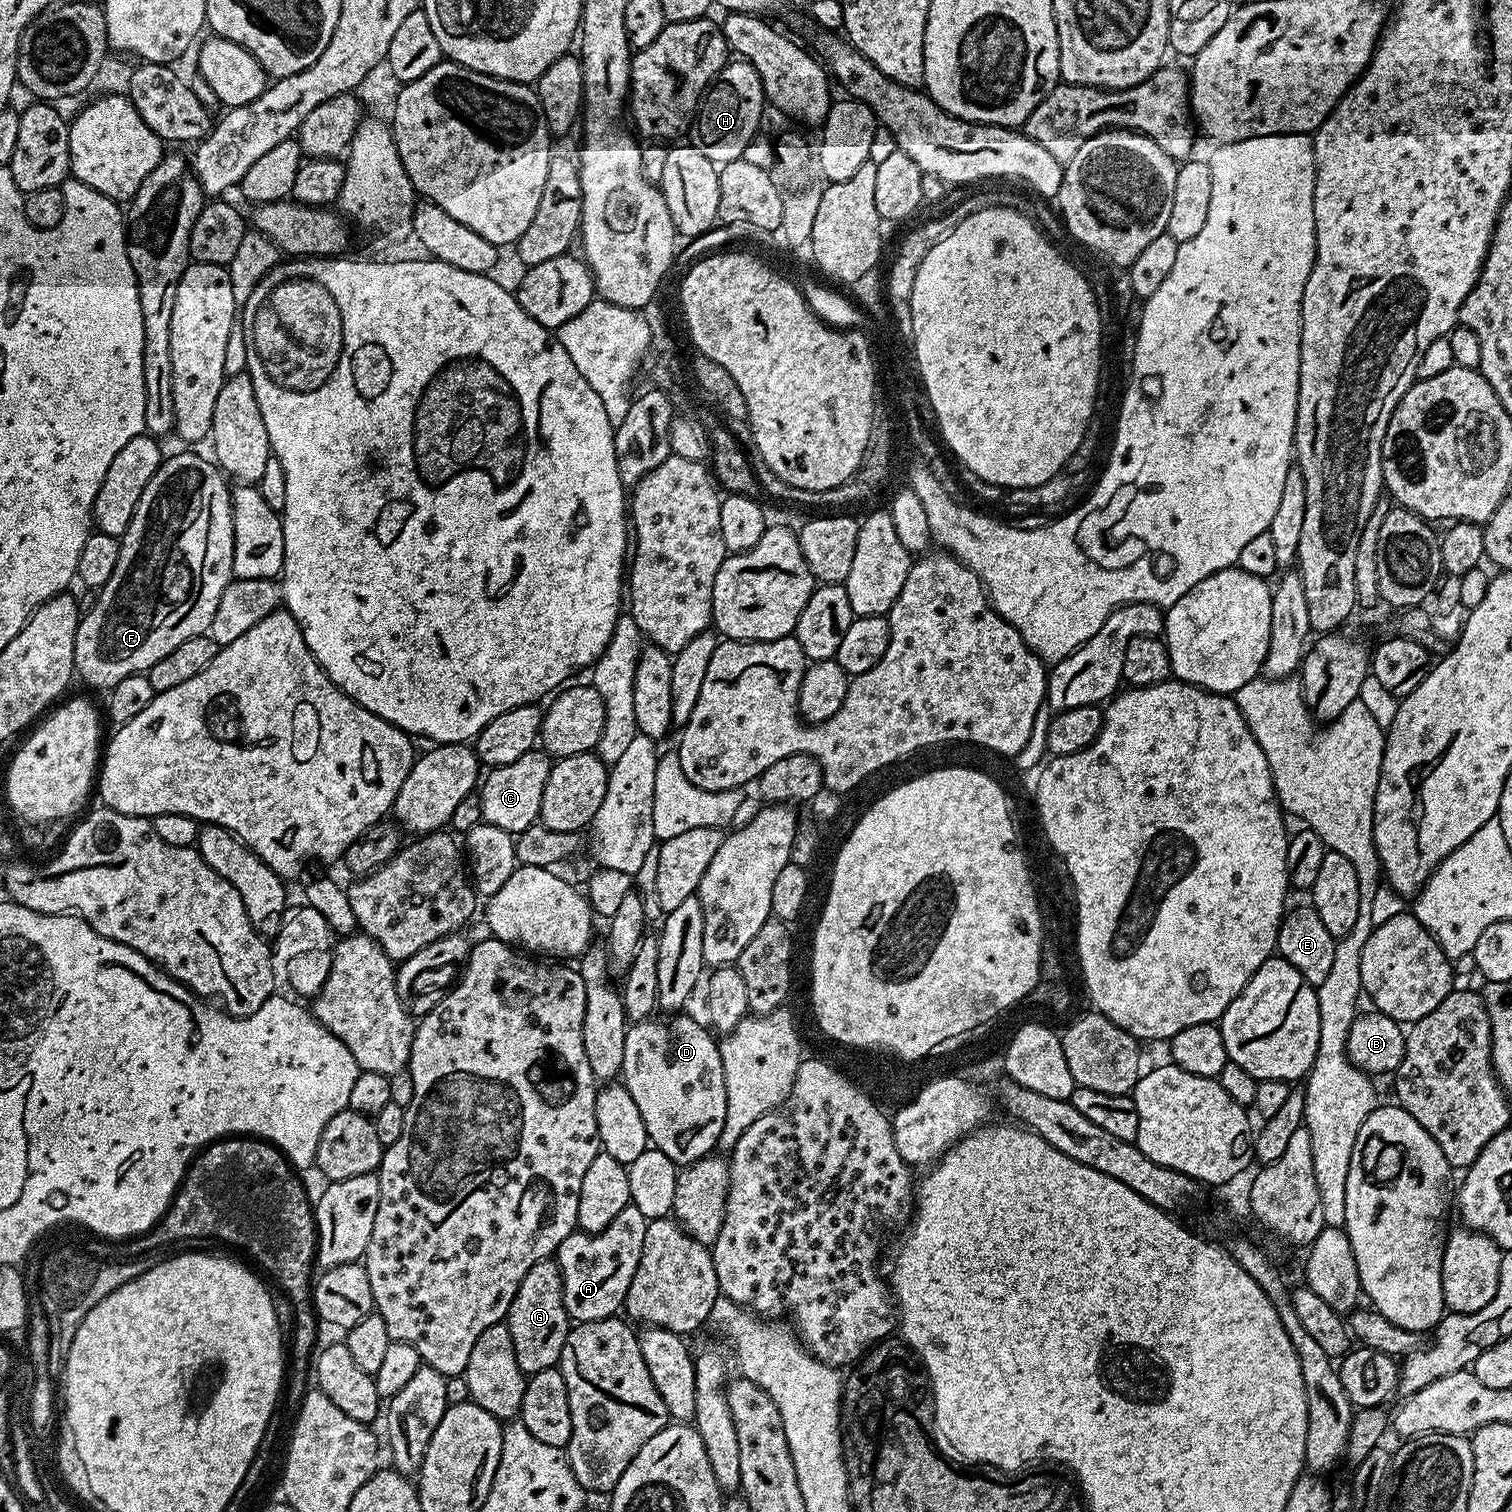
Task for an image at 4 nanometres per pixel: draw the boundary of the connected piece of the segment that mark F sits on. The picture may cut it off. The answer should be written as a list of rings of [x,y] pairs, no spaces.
[[[180,452],[177,456],[172,456],[161,463],[160,469],[150,478],[150,486],[142,494],[138,506],[134,510],[134,518],[130,526],[119,537],[120,553],[118,554],[118,566],[114,566],[114,574],[110,574],[110,582],[106,582],[104,587],[99,589],[96,601],[92,604],[92,609],[85,611],[80,617],[80,625],[76,631],[76,645],[74,654],[76,655],[76,672],[92,688],[104,688],[111,690],[122,678],[139,676],[147,673],[158,658],[166,658],[174,646],[182,646],[186,638],[203,636],[211,629],[214,622],[214,612],[218,610],[218,602],[222,599],[222,594],[227,590],[228,585],[233,583],[232,563],[234,562],[234,550],[232,549],[232,494],[229,481],[223,472],[207,455],[199,456],[196,452]]]

